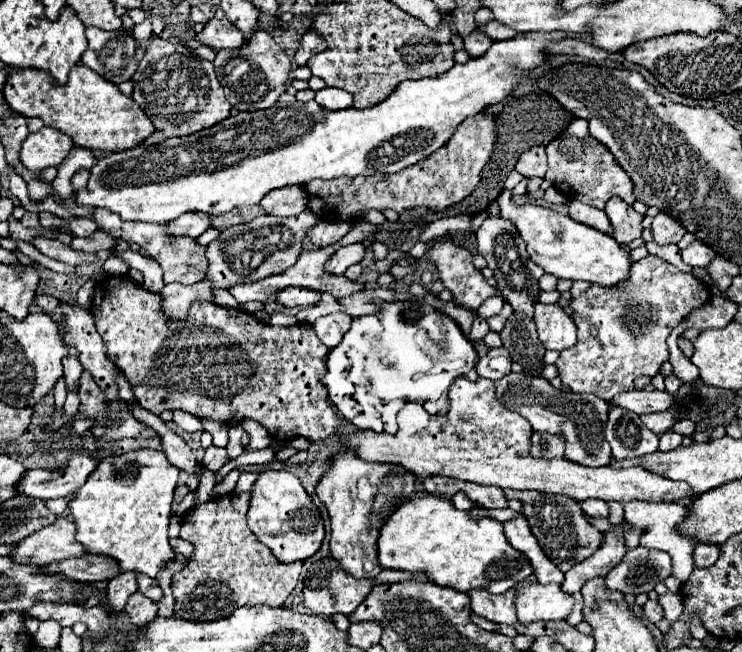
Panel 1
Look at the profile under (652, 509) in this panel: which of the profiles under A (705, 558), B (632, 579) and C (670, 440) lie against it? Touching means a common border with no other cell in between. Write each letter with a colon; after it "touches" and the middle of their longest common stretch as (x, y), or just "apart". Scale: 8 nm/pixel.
A: touches (692, 555)
B: touches (665, 552)
C: apart

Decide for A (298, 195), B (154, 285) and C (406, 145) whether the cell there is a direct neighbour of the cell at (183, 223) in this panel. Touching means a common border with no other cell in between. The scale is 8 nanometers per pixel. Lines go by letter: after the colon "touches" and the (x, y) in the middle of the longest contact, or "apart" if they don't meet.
A: apart
B: apart
C: touches (191, 211)

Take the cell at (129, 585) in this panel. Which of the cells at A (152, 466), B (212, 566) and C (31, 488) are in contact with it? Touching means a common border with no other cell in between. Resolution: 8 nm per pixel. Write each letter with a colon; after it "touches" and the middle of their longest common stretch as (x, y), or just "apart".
A: touches (131, 571)
B: apart
C: apart

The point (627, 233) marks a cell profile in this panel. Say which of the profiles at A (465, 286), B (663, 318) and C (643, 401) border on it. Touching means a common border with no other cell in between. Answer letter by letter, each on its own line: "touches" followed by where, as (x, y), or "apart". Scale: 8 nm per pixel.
A: apart
B: apart
C: apart

